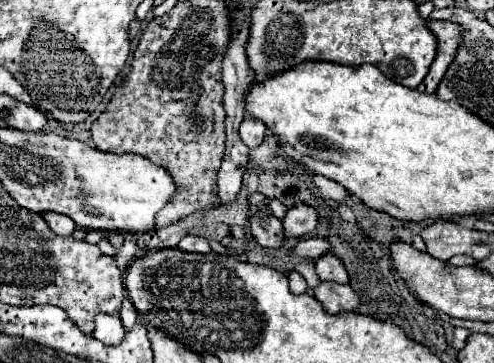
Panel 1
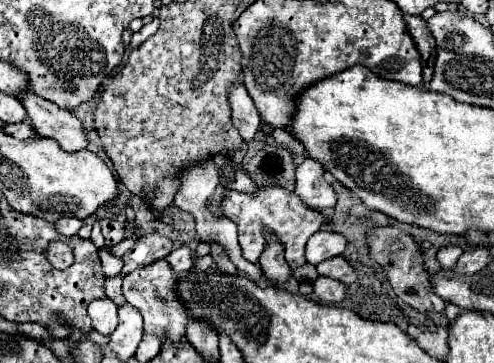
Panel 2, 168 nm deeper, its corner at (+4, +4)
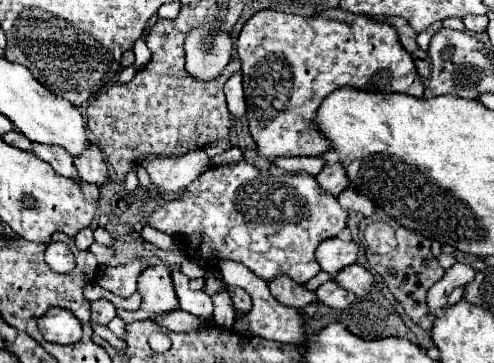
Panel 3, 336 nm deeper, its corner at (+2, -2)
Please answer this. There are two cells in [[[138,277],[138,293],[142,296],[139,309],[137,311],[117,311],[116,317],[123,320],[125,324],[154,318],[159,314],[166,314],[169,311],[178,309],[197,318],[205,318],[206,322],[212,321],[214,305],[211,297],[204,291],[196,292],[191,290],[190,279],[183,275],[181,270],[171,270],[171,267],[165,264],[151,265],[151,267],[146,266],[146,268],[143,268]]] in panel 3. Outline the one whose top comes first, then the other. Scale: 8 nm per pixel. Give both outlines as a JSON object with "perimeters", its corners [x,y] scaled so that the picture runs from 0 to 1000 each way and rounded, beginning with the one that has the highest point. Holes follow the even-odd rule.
{"perimeters":[[[[334,727],[289,738],[277,774],[287,832],[277,857],[237,857],[253,893],[287,884],[360,854],[360,824],[346,769],[346,736]]],[[[346,744],[344,755],[360,824],[360,851],[399,876],[415,876],[417,887],[429,884],[433,840],[427,818],[413,802],[387,799],[385,769],[366,744]]]]}

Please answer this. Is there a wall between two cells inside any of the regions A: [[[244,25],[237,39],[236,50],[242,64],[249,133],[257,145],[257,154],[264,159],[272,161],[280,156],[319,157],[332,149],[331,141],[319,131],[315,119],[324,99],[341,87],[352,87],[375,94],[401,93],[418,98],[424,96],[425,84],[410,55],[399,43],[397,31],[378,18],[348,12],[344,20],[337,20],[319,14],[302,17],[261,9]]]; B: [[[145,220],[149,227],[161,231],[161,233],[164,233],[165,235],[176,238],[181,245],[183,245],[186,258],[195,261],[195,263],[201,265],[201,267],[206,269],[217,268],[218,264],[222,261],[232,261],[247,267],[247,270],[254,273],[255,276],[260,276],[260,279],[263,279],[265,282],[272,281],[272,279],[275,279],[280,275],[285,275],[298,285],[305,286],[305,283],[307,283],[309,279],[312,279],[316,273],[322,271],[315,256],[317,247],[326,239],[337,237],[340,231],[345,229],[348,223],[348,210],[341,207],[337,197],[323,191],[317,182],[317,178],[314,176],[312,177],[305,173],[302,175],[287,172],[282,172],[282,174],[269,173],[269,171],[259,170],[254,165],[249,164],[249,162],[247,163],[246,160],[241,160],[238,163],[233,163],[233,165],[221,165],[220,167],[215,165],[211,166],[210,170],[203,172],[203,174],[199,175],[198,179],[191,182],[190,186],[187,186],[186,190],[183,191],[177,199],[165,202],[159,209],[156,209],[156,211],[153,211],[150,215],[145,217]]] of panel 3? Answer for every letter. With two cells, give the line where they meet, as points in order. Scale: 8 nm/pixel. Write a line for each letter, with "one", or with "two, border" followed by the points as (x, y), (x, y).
A: one
B: one

